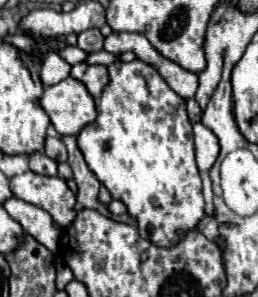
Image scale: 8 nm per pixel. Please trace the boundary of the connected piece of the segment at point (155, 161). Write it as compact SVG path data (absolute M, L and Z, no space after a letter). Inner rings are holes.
M134 59L130 63L126 63L126 61L114 61L112 65L108 65L108 79L110 81L104 87L102 97L96 103L98 117L96 117L94 123L86 125L78 133L78 147L80 147L80 151L82 151L84 159L86 159L86 165L96 175L96 179L112 193L114 199L120 199L120 201L126 203L128 213L136 219L136 225L140 229L140 235L144 235L146 239L152 239L152 243L156 243L156 245L168 247L168 245L172 245L172 241L178 239L178 233L182 229L194 229L196 227L198 219L202 217L202 205L204 205L204 201L202 201L202 179L200 179L200 173L198 173L196 161L194 161L194 143L192 143L194 133L192 133L192 123L188 121L188 115L186 115L186 101L168 87L168 83L164 81L164 77L158 73L158 69L154 65L144 63L142 59Z

